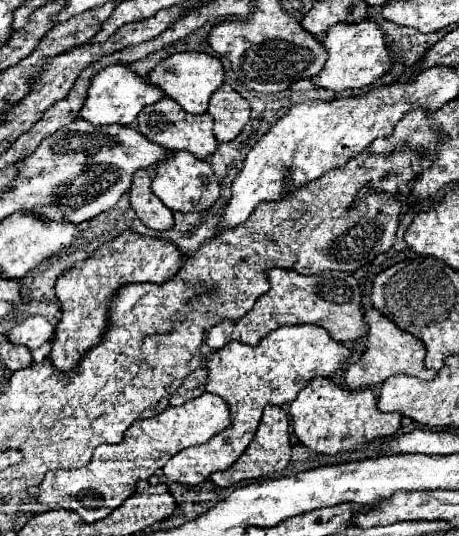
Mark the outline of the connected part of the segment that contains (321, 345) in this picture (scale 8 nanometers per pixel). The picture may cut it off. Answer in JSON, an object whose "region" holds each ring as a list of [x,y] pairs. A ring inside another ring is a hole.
{"region":[[[285,325],[269,333],[269,337],[265,337],[259,345],[231,341],[223,349],[209,353],[209,357],[205,357],[205,391],[217,393],[221,399],[225,399],[231,411],[231,425],[211,437],[207,443],[187,447],[181,453],[173,455],[163,465],[165,477],[183,485],[201,485],[209,479],[211,473],[229,469],[251,443],[267,403],[291,403],[313,377],[333,377],[347,359],[349,349],[333,341],[317,325]]]}

